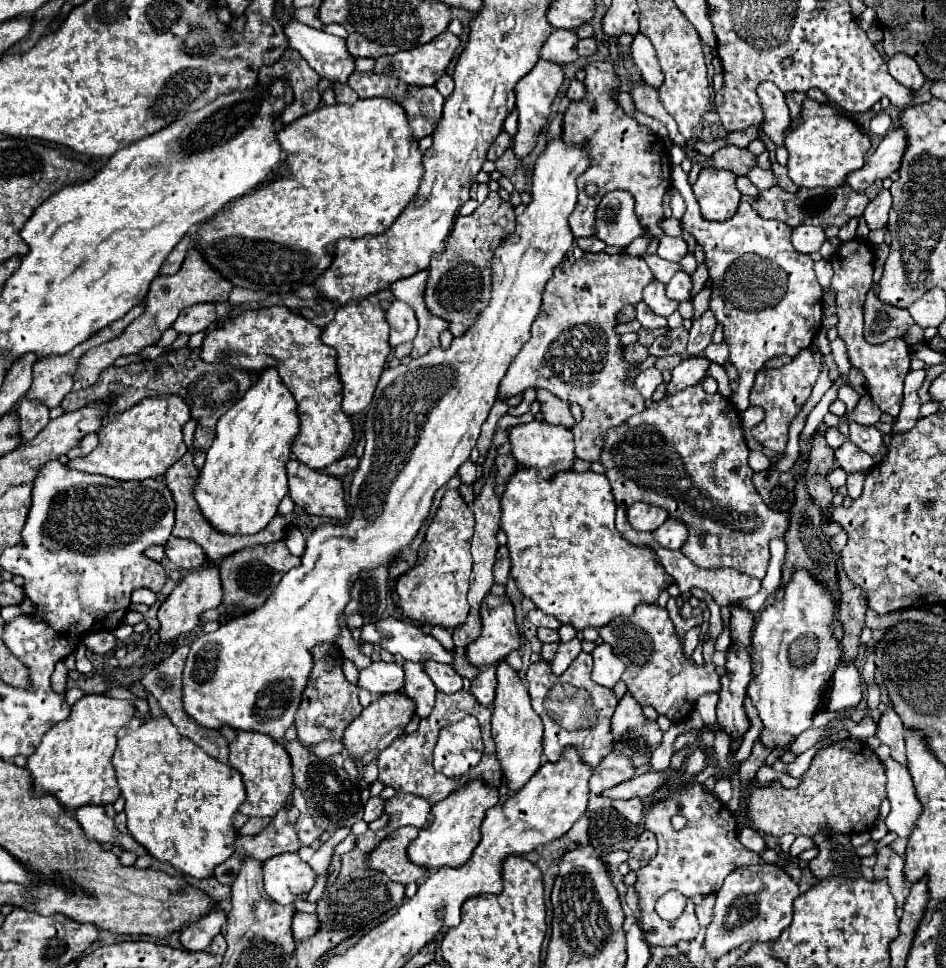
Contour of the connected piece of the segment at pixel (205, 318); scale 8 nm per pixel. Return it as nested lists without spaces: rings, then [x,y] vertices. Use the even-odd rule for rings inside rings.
[[[198,304],[182,310],[172,328],[178,334],[196,334],[210,328],[214,320],[216,320],[214,304]]]

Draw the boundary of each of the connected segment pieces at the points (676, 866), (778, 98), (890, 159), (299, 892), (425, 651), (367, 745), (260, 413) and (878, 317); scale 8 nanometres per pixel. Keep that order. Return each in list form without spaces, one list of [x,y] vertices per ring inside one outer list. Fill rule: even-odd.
[[[684,782],[680,784],[676,790],[672,790],[666,798],[658,800],[658,802],[650,802],[644,810],[644,828],[654,832],[656,834],[656,840],[658,840],[658,852],[654,858],[650,858],[650,862],[646,866],[642,866],[640,870],[636,870],[636,884],[634,884],[634,890],[638,894],[638,912],[640,916],[636,918],[640,924],[642,924],[642,936],[646,940],[646,944],[650,946],[676,946],[680,940],[694,940],[698,930],[700,930],[700,924],[698,924],[698,918],[696,918],[696,912],[694,912],[694,902],[692,898],[696,894],[716,894],[720,888],[722,888],[722,882],[724,878],[736,870],[738,866],[750,866],[750,864],[758,864],[760,862],[760,856],[756,852],[750,852],[746,850],[740,840],[738,840],[738,822],[736,822],[736,816],[730,814],[730,810],[726,808],[724,802],[720,802],[712,792],[704,790],[702,784],[692,784],[690,782]],[[672,816],[684,816],[688,820],[686,828],[680,830],[680,832],[674,832],[672,826],[670,826],[670,818]],[[670,890],[676,890],[680,894],[686,896],[686,908],[682,912],[680,918],[676,920],[662,920],[656,916],[656,902],[662,894],[670,892]]]
[[[762,82],[758,86],[758,98],[762,112],[766,114],[760,128],[778,146],[784,142],[784,130],[792,120],[788,114],[788,106],[784,102],[784,94],[772,82]]]
[[[896,128],[884,136],[878,148],[866,156],[866,164],[860,170],[848,174],[846,184],[852,190],[864,192],[876,180],[888,178],[894,170],[900,168],[900,160],[906,148],[906,134],[902,128]]]
[[[280,854],[262,862],[264,890],[278,904],[304,900],[314,886],[314,870],[298,854]]]
[[[386,618],[376,624],[366,624],[360,628],[360,634],[362,640],[388,650],[392,656],[400,656],[400,660],[412,660],[412,662],[436,660],[442,664],[452,664],[452,652],[444,650],[422,628],[396,618]]]
[[[400,692],[382,694],[370,706],[366,706],[362,710],[362,714],[344,730],[344,738],[342,738],[344,750],[348,752],[348,756],[352,760],[362,762],[366,766],[378,758],[380,750],[384,750],[386,746],[392,744],[392,740],[396,740],[398,736],[404,734],[404,728],[412,716],[414,716],[414,702],[410,698],[406,698],[406,694],[400,694]]]
[[[274,368],[262,372],[244,398],[218,420],[216,438],[192,492],[214,530],[240,536],[256,534],[278,514],[278,504],[288,492],[286,462],[298,426],[296,402]]]
[[[868,292],[864,304],[864,320],[864,338],[870,344],[882,344],[904,336],[914,324],[906,308],[886,306],[886,302],[878,302],[878,296],[874,296],[874,292]]]

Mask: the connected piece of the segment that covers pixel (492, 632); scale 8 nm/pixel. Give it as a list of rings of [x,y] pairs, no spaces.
[[[488,594],[482,602],[480,614],[480,638],[466,646],[466,658],[476,668],[498,664],[504,656],[508,656],[512,650],[518,650],[520,646],[520,634],[514,622],[514,606],[506,594]]]

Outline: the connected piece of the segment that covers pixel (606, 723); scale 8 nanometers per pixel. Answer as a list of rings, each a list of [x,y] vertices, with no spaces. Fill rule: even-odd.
[[[580,652],[568,670],[560,676],[552,672],[548,662],[534,662],[526,674],[528,692],[532,698],[534,712],[540,714],[544,722],[544,754],[550,762],[560,758],[560,752],[568,746],[576,746],[580,756],[592,768],[612,750],[612,732],[610,718],[618,704],[618,698],[612,690],[598,686],[592,680],[592,656]]]

